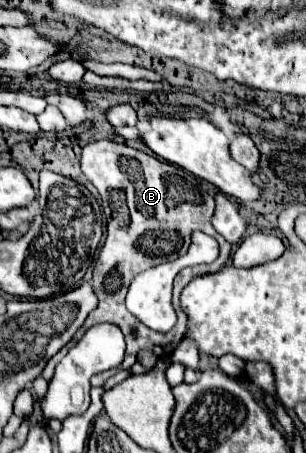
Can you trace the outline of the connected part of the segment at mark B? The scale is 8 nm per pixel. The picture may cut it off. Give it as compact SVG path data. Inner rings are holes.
M116 141L88 143L80 153L80 167L82 167L82 173L88 177L88 181L98 189L98 193L102 197L102 211L106 215L108 225L106 225L106 241L104 241L100 257L94 265L94 277L92 277L92 287L98 297L98 307L88 315L86 323L78 329L78 333L70 341L70 347L76 345L80 341L80 337L84 335L84 331L96 323L118 325L124 334L126 345L128 345L122 365L116 367L115 370L110 369L91 378L91 386L98 387L117 371L130 369L134 365L136 353L140 349L152 351L154 355L158 355L158 359L170 359L174 353L174 347L182 341L182 337L186 333L188 317L180 307L180 293L174 293L174 309L178 313L178 323L164 335L164 333L156 333L156 331L150 331L148 327L144 327L126 309L124 297L126 297L130 281L138 273L186 253L186 249L190 245L190 235L194 231L204 231L204 233L212 235L220 243L220 255L210 265L198 265L198 267L184 269L182 271L184 275L180 281L182 287L188 285L194 277L202 277L206 273L210 275L210 273L220 271L226 265L226 261L230 259L232 245L226 239L222 239L222 235L218 235L210 223L210 219L214 215L214 197L210 193L206 193L206 189L202 189L200 179L194 179L194 175L190 175L188 171L182 171L182 167L174 167L172 163L164 163L162 159L158 159L154 155L136 151L136 149L116 143ZM108 163L130 169L130 171L138 171L138 173L108 173ZM132 329L138 331L138 337L132 337L132 333L130 333Z

